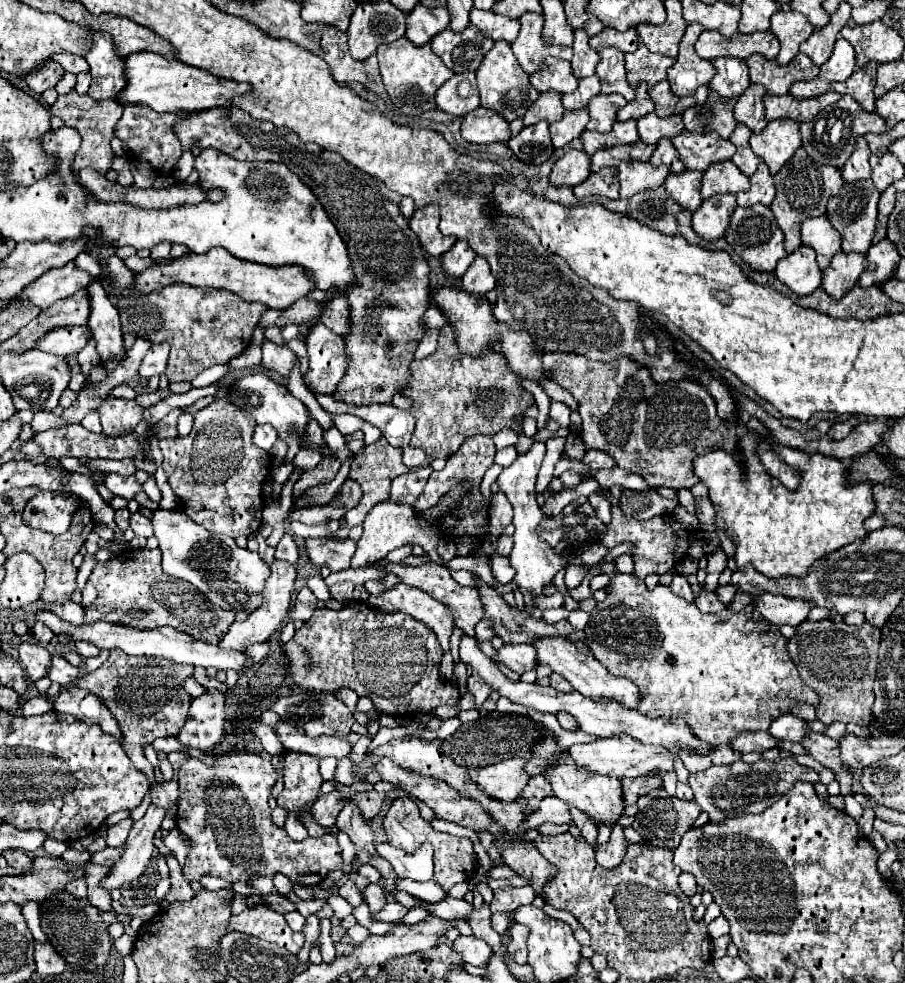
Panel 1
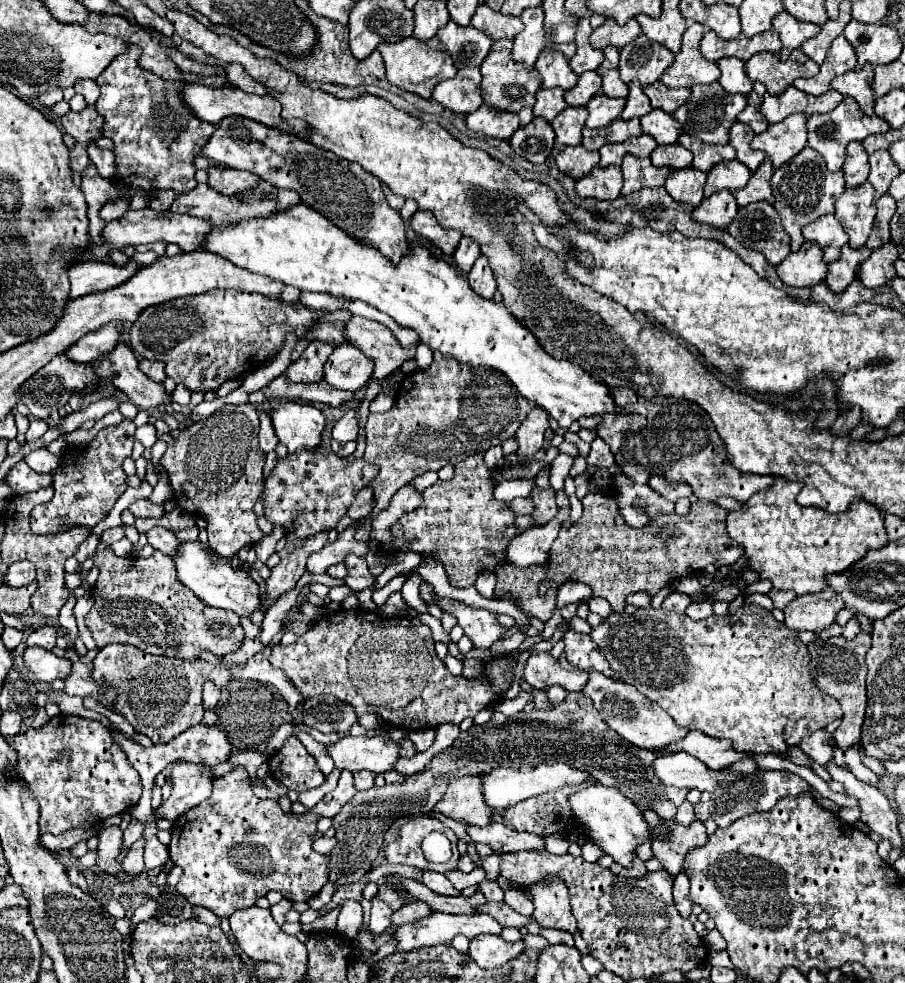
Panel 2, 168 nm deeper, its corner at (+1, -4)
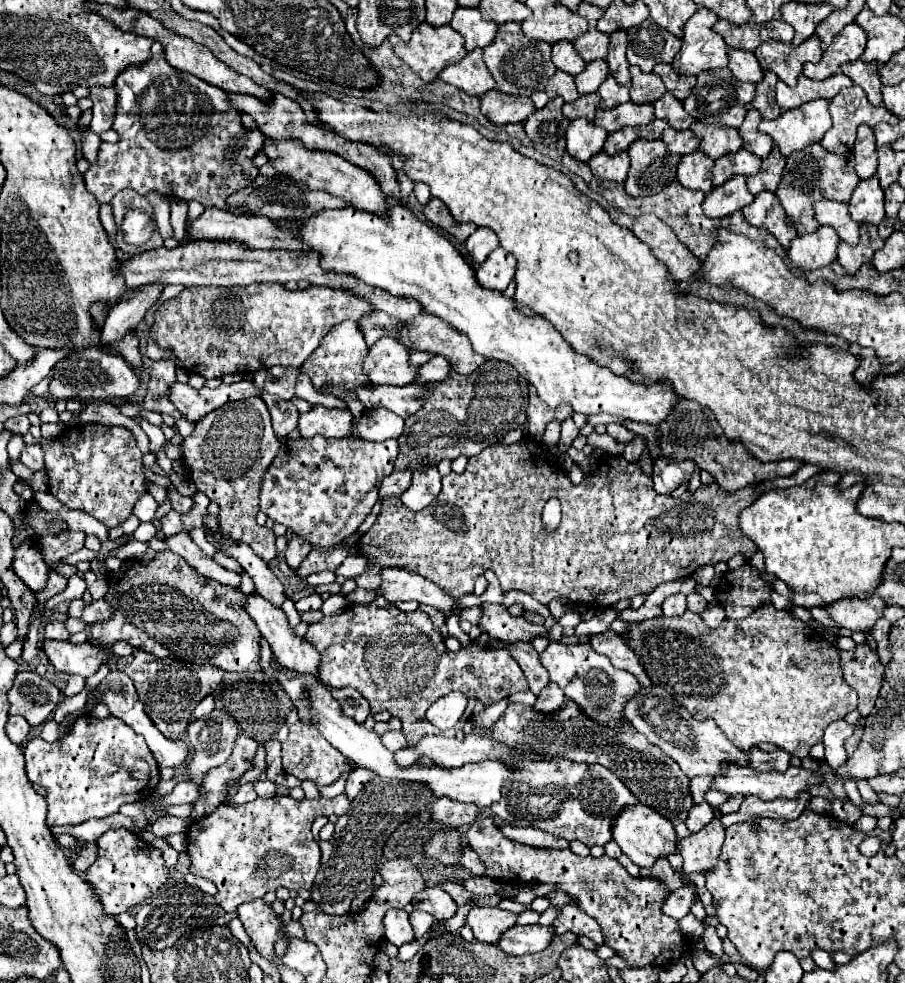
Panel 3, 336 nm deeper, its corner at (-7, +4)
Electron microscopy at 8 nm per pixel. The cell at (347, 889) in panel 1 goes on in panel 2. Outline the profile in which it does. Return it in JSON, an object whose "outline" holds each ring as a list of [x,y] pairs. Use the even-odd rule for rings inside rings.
{"outline":[[[344,901],[338,915],[338,931],[354,939],[360,927],[362,927],[362,905],[358,901]]]}

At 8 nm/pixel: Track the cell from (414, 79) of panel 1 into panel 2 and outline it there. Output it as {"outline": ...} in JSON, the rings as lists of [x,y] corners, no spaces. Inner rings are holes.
{"outline":[[[406,37],[406,39],[392,43],[392,45],[382,43],[382,45],[378,45],[378,51],[384,57],[388,81],[392,85],[398,85],[404,91],[412,91],[424,99],[430,99],[430,93],[436,83],[456,75],[454,61],[452,61],[450,53],[444,49],[444,45],[440,45],[438,37],[432,37],[428,41],[416,41],[414,37]]]}

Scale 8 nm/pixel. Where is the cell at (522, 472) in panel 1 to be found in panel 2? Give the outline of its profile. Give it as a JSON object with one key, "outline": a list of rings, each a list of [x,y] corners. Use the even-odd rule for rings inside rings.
{"outline":[[[534,407],[528,417],[522,421],[520,429],[516,431],[516,439],[520,443],[518,457],[526,459],[526,463],[532,461],[534,453],[542,447],[544,443],[544,431],[550,427],[550,417],[544,413],[544,409]]]}

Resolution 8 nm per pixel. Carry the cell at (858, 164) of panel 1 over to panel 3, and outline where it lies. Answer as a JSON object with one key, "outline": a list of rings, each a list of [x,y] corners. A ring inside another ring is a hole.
{"outline":[[[862,125],[858,129],[854,159],[856,159],[856,175],[860,179],[870,179],[876,173],[876,141],[868,125]]]}

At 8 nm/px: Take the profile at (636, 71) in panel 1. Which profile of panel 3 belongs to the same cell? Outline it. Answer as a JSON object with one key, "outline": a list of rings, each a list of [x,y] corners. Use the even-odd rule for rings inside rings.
{"outline":[[[652,19],[632,27],[628,33],[628,63],[650,73],[658,63],[670,63],[682,47],[682,39],[658,27]]]}

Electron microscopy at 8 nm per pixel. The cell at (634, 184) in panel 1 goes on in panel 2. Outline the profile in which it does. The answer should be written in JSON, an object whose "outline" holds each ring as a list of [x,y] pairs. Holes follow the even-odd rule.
{"outline":[[[626,155],[622,161],[622,173],[624,173],[624,187],[620,195],[628,195],[644,187],[662,187],[670,169],[654,167],[648,157],[640,159],[634,155]]]}

